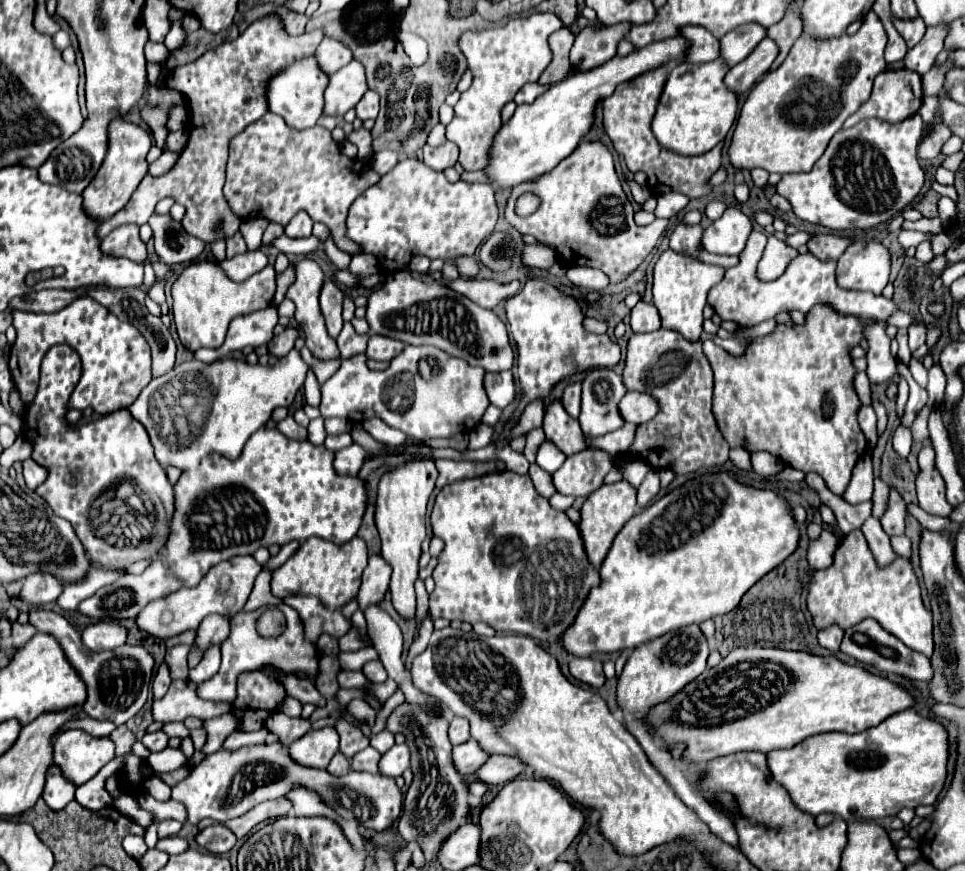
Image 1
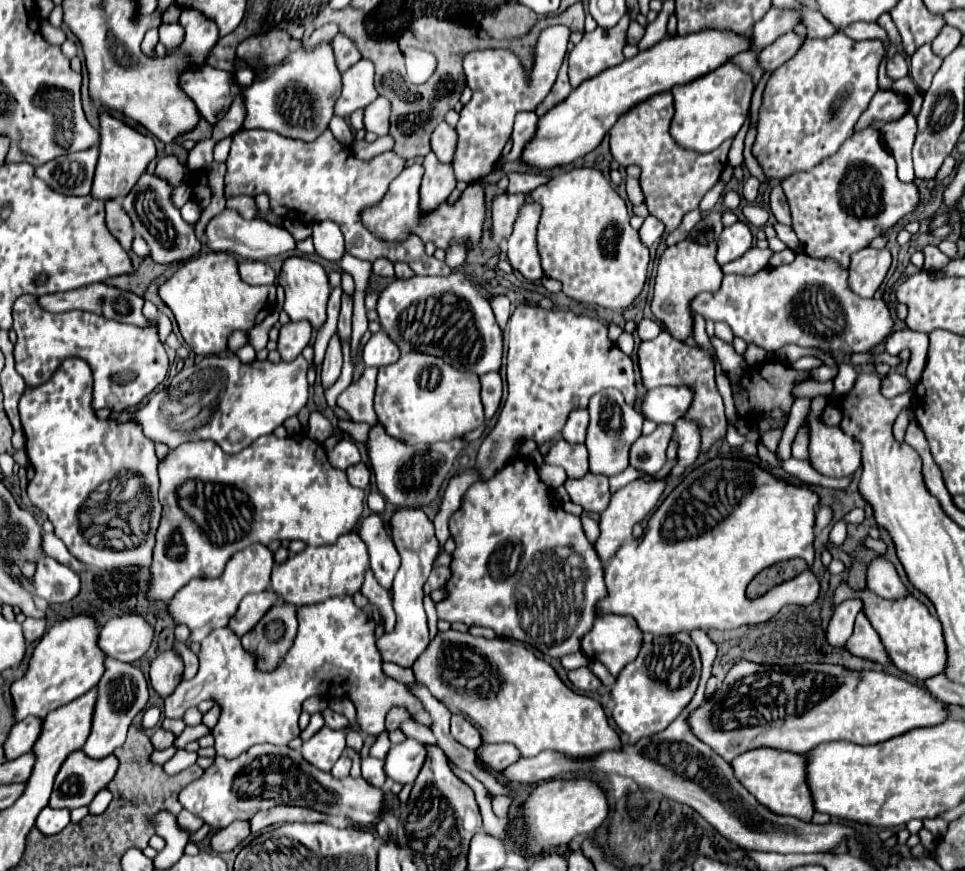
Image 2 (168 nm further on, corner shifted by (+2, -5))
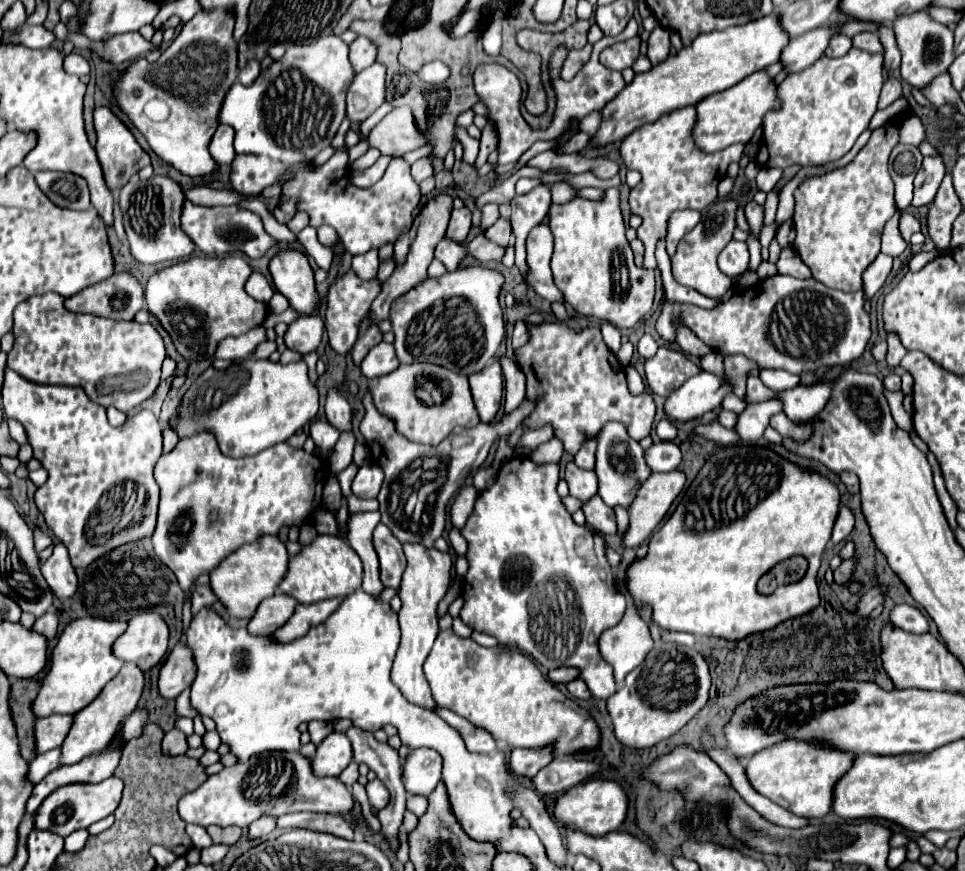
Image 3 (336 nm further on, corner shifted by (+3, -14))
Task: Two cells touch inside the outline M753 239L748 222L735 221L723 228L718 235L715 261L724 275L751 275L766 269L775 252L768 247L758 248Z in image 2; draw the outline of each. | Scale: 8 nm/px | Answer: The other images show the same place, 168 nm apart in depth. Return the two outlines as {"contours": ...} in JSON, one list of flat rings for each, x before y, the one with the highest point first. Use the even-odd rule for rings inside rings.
{"contours":[[[735,221,732,226,724,227,718,235,715,261,725,265,743,256,754,246,753,239,748,222]],[[755,244,743,256,740,256,732,262,725,265,720,265,721,271,724,275,728,274,742,274,751,275,758,272,758,270,766,269,766,266,773,257,775,252,771,248,765,249,758,248]]]}

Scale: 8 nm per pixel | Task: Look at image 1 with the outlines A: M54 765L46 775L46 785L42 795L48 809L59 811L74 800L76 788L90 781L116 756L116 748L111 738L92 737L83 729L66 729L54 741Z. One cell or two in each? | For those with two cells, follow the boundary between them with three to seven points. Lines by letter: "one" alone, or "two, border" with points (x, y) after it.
A: two, border (54, 763), (64, 776), (75, 788)

